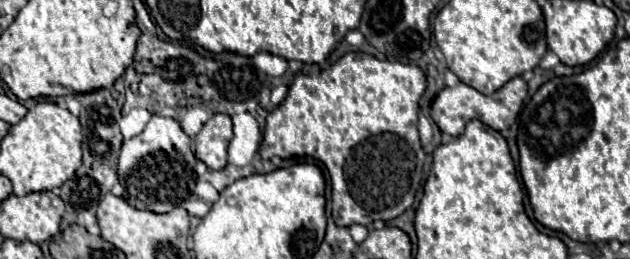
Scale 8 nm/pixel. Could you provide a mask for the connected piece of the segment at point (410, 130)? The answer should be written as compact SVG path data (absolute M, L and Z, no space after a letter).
M348 51L316 77L302 73L294 77L282 105L266 117L260 155L262 159L312 157L324 163L332 177L332 217L340 227L394 219L414 203L422 181L424 151L418 139L418 101L426 85L426 75L418 65L380 61L362 51Z

